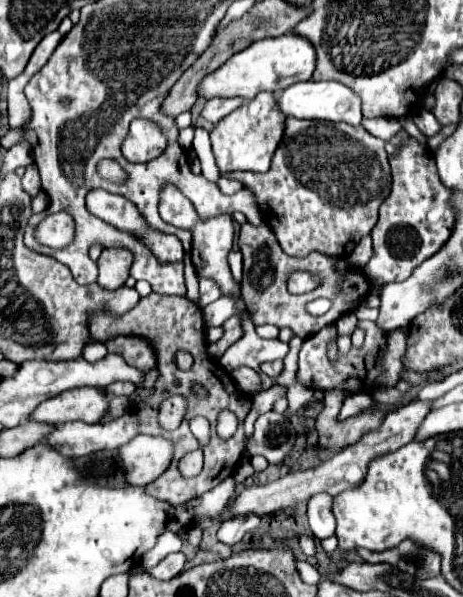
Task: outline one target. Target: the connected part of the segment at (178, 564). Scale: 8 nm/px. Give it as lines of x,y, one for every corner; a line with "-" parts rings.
170,553
166,555
154,569
150,569
150,575
156,579
172,579
186,567
186,555
184,553

